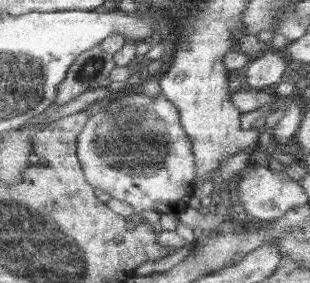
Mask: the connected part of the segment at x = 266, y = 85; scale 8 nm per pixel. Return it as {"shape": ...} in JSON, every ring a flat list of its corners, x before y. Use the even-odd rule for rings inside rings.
{"shape":[[266,50,247,63,246,80,241,86,254,93,266,92,281,83,288,61,282,50]]}

